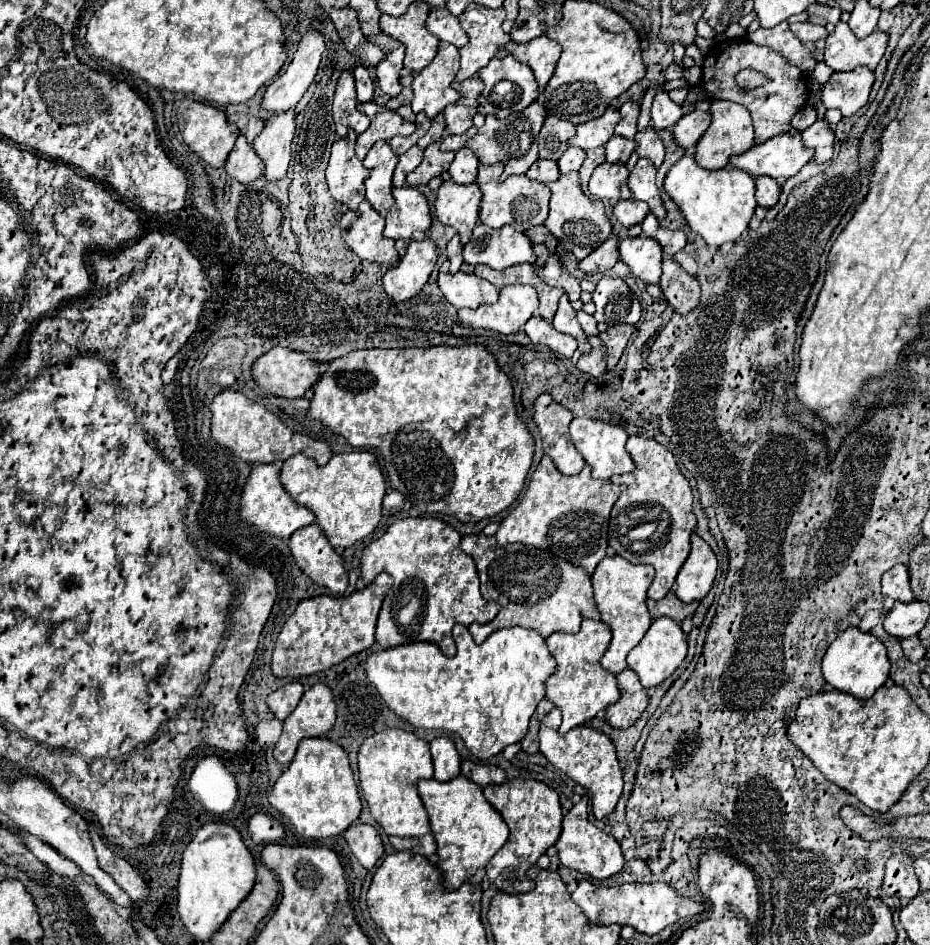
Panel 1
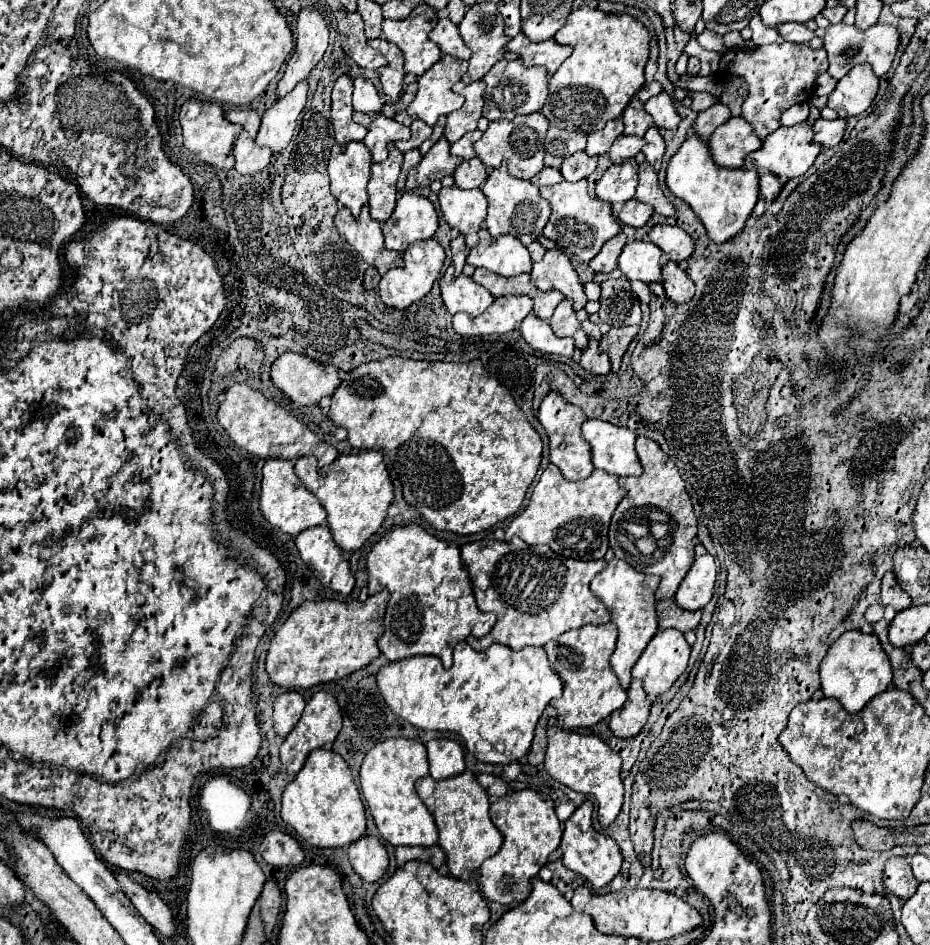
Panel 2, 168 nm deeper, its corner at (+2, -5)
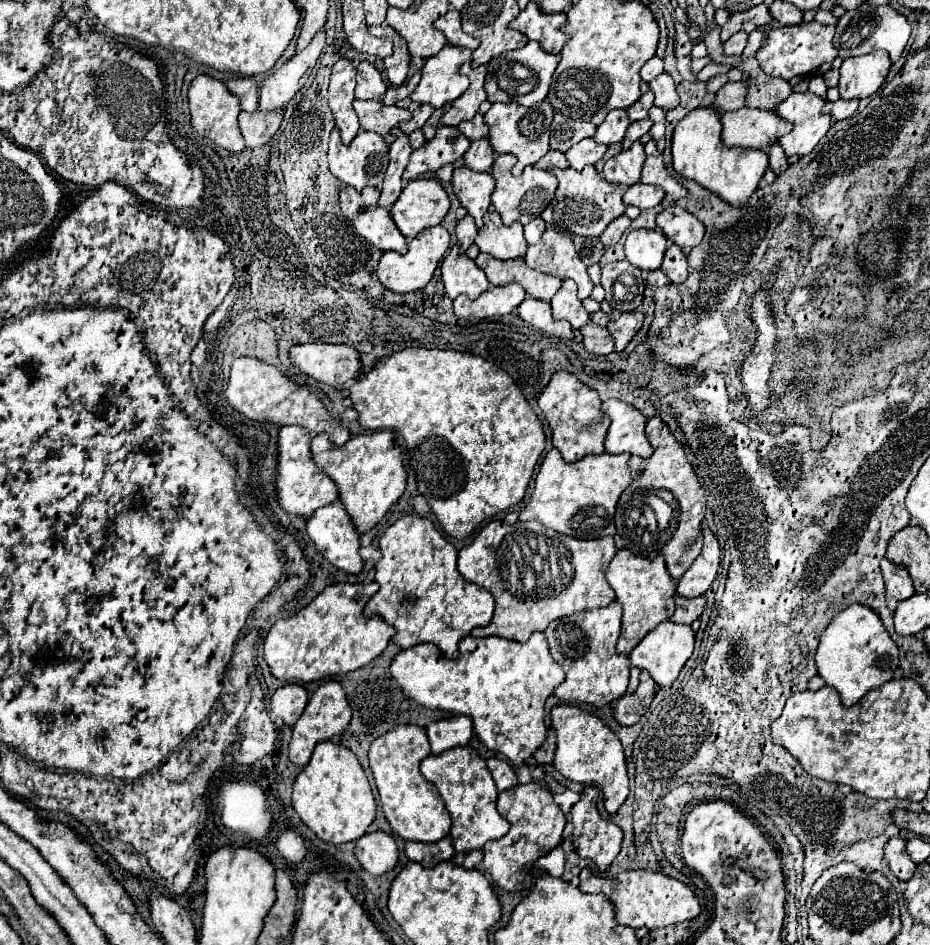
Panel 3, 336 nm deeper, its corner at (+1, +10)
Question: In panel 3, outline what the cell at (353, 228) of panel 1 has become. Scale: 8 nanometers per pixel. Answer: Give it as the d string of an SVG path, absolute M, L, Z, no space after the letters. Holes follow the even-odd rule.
M346 187L340 193L340 209L342 215L354 225L354 229L370 241L380 251L398 251L406 253L406 239L394 225L390 213L384 207L376 205L378 189L368 187L356 191Z

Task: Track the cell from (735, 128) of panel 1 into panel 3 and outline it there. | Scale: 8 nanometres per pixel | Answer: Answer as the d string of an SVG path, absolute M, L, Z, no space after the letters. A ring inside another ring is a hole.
M742 107L722 115L722 143L726 147L764 149L788 133L792 125L776 117L776 111Z

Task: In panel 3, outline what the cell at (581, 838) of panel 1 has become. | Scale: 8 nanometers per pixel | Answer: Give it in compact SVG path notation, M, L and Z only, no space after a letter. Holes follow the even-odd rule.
M584 787L580 793L580 801L572 807L572 843L580 857L592 859L600 871L606 871L614 857L620 853L622 829L612 821L600 817L596 809L598 789Z

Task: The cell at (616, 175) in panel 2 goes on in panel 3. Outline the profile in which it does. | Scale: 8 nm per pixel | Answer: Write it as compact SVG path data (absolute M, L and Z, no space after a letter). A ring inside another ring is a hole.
M634 141L628 151L620 151L604 163L602 177L610 183L620 183L622 187L636 185L640 181L640 171L644 163L644 145Z

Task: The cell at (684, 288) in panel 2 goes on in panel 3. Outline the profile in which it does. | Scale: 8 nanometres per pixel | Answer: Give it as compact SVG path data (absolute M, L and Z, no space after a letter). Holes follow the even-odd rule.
M670 245L666 249L666 255L664 255L664 263L660 267L668 279L672 283L684 283L686 277L688 277L688 263L686 263L686 255L682 253L682 249L678 245Z

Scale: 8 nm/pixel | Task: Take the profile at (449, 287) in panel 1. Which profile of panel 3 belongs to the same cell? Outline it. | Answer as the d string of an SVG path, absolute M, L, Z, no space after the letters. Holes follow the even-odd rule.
M448 255L442 261L442 281L450 299L462 293L478 299L490 287L484 271L466 255Z

